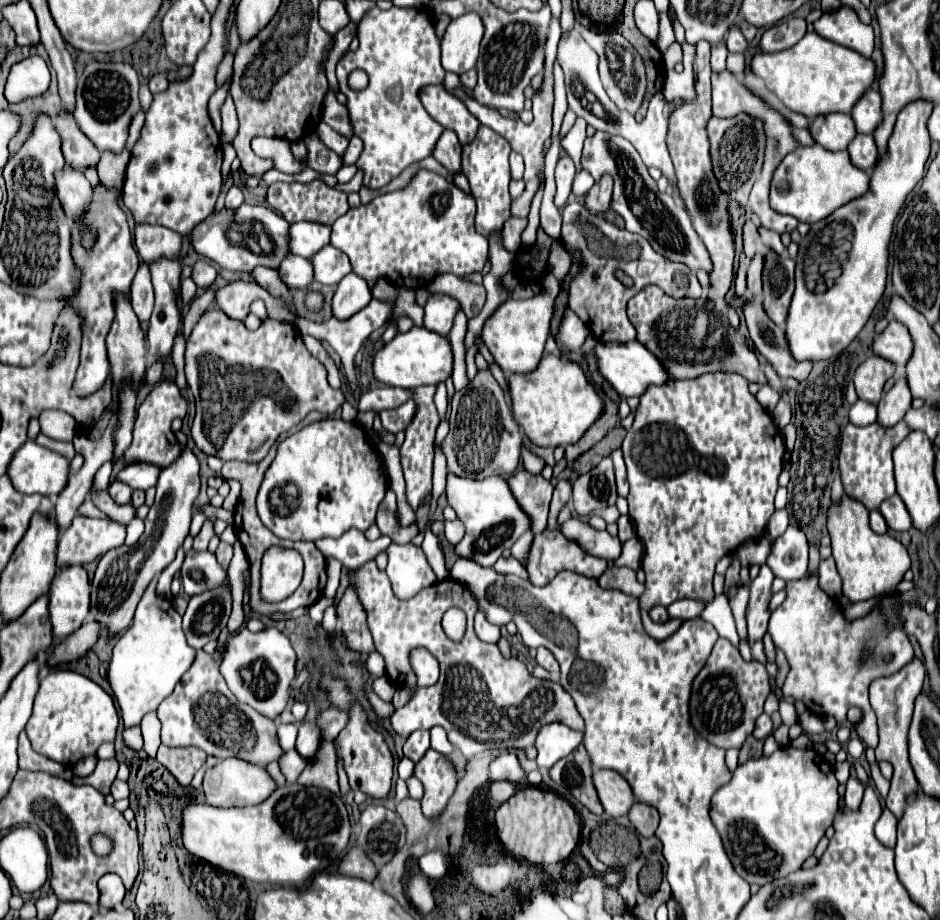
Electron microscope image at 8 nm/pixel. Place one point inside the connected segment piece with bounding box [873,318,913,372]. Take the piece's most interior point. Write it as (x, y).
(895, 344)

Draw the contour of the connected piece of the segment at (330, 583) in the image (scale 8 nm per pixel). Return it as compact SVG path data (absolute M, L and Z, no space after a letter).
M327 558L327 586L325 586L325 596L329 600L335 598L335 592L339 588L339 574L341 574L341 564L337 560Z

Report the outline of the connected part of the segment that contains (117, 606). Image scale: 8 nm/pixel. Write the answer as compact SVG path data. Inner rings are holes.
M185 448L183 454L167 468L161 470L157 482L157 498L145 518L145 534L135 546L119 546L113 552L107 552L95 570L91 582L91 618L99 620L109 632L123 632L135 614L135 608L145 594L151 578L161 574L181 548L185 536L189 534L189 524L193 516L193 506L199 496L199 462L197 456Z

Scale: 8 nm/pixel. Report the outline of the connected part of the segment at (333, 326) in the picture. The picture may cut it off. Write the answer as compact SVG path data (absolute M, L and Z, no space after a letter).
M371 300L361 312L357 312L355 316L351 316L349 320L337 320L337 318L331 318L329 322L323 322L323 324L317 324L315 320L309 320L309 318L297 318L295 320L295 326L299 328L301 334L309 332L311 336L315 336L317 340L325 340L327 344L331 344L331 348L341 356L341 362L343 362L343 368L347 372L347 378L353 382L355 380L355 368L353 368L353 358L355 354L359 352L361 344L371 336L371 332L379 330L387 316L389 316L389 306L385 302L379 302L379 300Z

